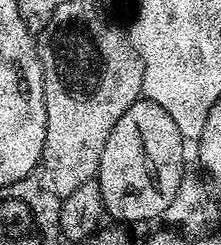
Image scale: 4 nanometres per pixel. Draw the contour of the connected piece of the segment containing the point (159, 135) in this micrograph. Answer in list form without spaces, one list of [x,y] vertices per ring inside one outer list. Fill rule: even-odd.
[[[147,98],[136,100],[134,106],[118,118],[118,126],[110,130],[110,138],[106,138],[106,147],[102,149],[96,181],[102,190],[105,213],[125,225],[140,224],[143,220],[159,221],[173,201],[186,171],[184,147],[184,135],[162,106]]]

